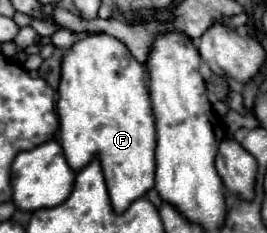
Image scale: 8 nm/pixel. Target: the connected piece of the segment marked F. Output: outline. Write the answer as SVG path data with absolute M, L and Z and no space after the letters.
M92 34L76 42L62 60L62 78L57 89L56 108L62 150L70 168L78 172L88 166L90 160L98 158L116 214L122 214L134 200L144 198L146 192L154 188L156 130L150 96L146 90L146 68L136 62L132 54L128 54L128 48L122 42L116 42L116 38L108 34Z

